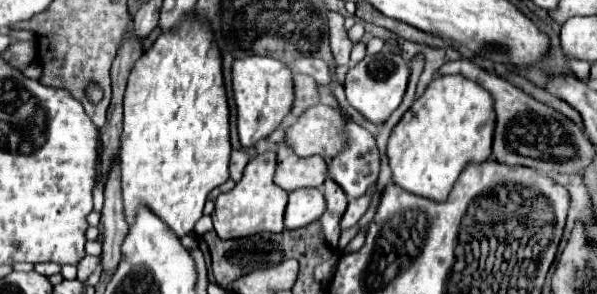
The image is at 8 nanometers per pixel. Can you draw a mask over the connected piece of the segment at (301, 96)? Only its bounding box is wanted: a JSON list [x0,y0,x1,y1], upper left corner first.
[291,75,319,117]

